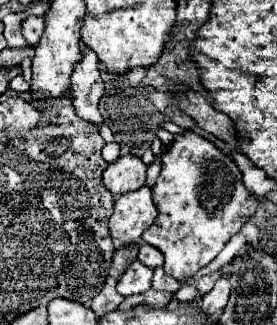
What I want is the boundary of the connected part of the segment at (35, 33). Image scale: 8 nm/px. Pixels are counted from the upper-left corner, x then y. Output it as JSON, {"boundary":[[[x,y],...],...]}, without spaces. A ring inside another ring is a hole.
{"boundary":[[[31,16],[23,22],[23,36],[25,36],[27,44],[31,44],[31,46],[39,44],[39,38],[43,34],[43,22],[45,22],[43,16]]]}

